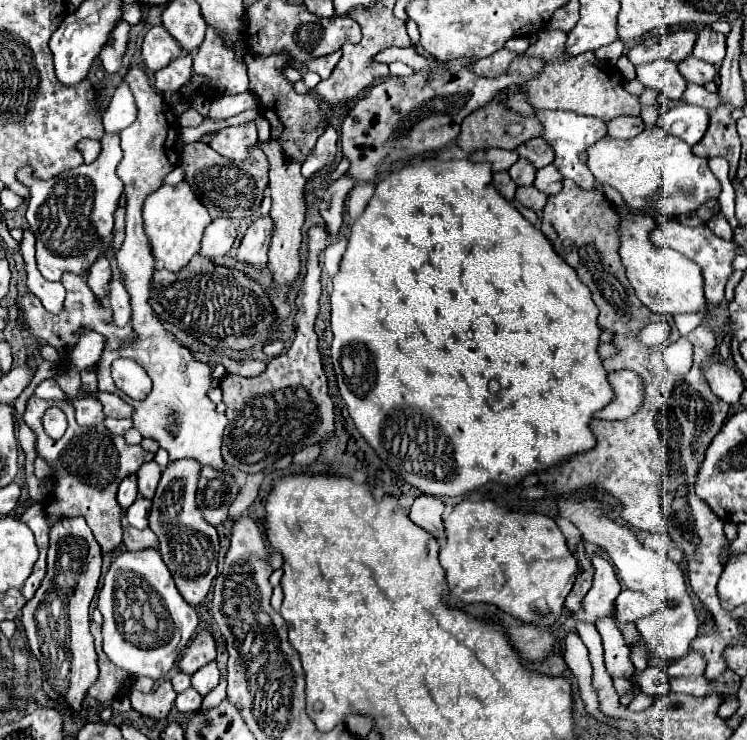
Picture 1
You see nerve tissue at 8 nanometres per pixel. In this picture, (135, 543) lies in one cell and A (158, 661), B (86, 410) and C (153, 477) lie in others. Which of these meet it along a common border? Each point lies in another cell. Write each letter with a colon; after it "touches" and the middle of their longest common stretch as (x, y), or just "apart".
A: touches (143, 548)
B: apart
C: apart

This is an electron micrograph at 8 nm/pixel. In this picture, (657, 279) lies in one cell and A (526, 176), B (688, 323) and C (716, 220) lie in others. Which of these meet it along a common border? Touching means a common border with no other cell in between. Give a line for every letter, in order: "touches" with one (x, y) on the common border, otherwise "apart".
A: apart
B: touches (689, 313)
C: apart

